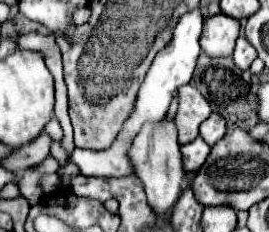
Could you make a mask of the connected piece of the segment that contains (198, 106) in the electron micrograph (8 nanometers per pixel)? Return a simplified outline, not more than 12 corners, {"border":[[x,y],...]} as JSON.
{"border":[[191,85],[179,89],[179,143],[191,143],[211,105]]}

